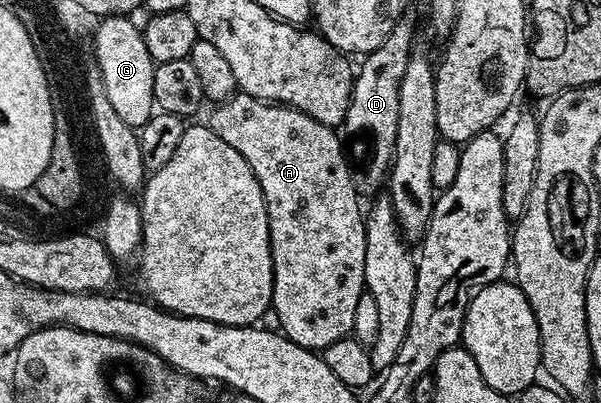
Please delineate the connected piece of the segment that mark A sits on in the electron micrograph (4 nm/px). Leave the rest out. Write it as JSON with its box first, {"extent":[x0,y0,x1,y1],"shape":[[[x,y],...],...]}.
{"extent":[208,91,366,351],"shape":[[[241,91],[235,92],[234,96],[227,101],[221,102],[217,107],[211,109],[214,110],[210,113],[208,127],[213,133],[220,135],[220,139],[224,139],[224,143],[228,143],[228,147],[233,147],[236,151],[240,151],[240,155],[244,155],[244,159],[248,163],[248,167],[252,167],[252,171],[260,183],[260,191],[264,195],[264,203],[268,211],[272,267],[274,268],[274,300],[272,305],[277,314],[280,315],[281,332],[285,333],[288,339],[292,339],[292,343],[315,351],[327,349],[329,345],[336,343],[336,339],[351,336],[354,331],[354,320],[356,319],[356,303],[360,303],[366,287],[366,280],[364,279],[366,219],[364,205],[362,209],[361,203],[358,202],[360,194],[354,187],[352,168],[350,169],[349,163],[346,162],[346,153],[342,150],[341,139],[338,138],[339,130],[333,125],[325,125],[308,115],[304,115],[304,111],[296,111],[287,105],[275,105],[273,101],[261,101]]]}

